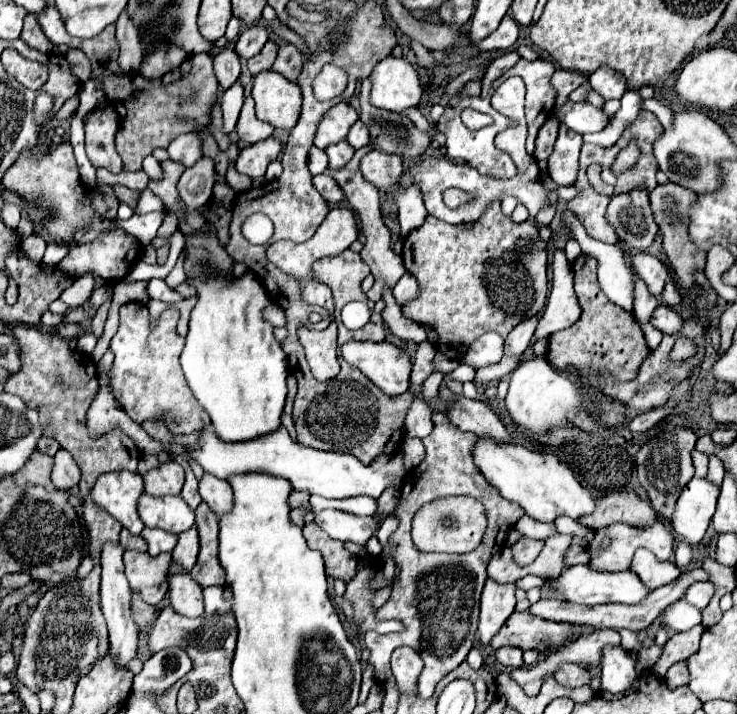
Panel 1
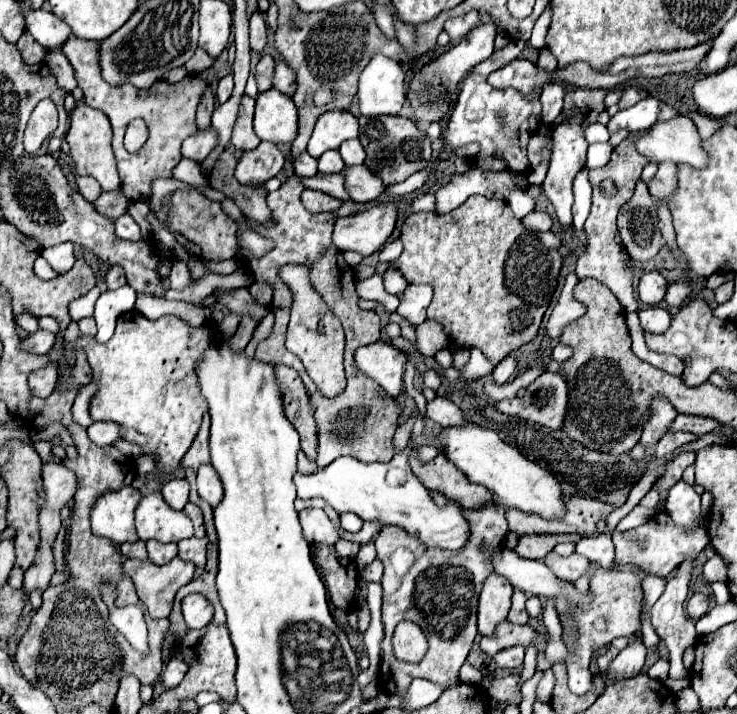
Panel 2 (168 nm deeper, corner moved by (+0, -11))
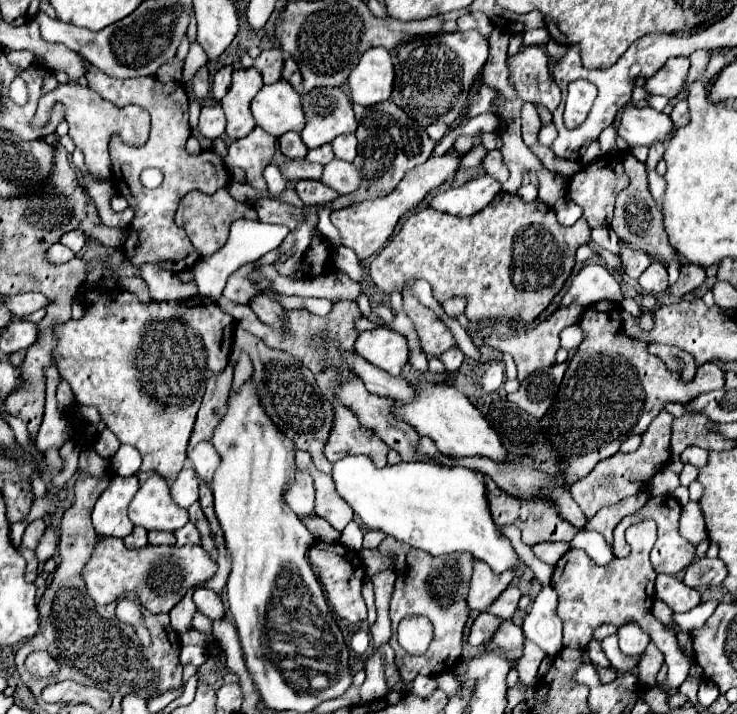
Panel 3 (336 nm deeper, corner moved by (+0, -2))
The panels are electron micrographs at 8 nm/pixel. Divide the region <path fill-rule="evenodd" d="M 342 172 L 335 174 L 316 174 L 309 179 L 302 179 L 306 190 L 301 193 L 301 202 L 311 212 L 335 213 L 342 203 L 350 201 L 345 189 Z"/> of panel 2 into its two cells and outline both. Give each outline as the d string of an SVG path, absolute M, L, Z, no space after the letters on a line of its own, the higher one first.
M342 172L335 174L316 174L309 179L302 179L303 185L306 189L320 190L324 194L329 194L329 196L334 196L345 201L350 201L349 193L345 189L345 178Z
M306 189L301 193L301 202L311 212L335 213L342 206L342 200L324 194L320 190Z

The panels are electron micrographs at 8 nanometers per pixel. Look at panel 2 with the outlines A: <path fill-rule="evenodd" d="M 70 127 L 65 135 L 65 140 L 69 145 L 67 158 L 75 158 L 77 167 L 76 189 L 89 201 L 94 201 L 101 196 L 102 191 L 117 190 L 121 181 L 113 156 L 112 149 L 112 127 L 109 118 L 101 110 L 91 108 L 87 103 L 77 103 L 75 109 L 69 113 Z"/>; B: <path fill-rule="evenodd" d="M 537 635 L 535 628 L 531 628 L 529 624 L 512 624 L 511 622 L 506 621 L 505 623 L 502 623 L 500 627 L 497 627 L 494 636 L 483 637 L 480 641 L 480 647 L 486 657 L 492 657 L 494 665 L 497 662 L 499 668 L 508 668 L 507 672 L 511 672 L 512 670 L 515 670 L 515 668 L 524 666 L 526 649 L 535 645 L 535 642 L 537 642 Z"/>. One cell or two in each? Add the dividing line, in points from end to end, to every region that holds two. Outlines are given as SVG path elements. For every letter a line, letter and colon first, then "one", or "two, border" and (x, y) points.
A: two, border (77, 174), (91, 176), (100, 185), (102, 190)
B: two, border (525, 649), (522, 645), (513, 645), (502, 648), (492, 657)

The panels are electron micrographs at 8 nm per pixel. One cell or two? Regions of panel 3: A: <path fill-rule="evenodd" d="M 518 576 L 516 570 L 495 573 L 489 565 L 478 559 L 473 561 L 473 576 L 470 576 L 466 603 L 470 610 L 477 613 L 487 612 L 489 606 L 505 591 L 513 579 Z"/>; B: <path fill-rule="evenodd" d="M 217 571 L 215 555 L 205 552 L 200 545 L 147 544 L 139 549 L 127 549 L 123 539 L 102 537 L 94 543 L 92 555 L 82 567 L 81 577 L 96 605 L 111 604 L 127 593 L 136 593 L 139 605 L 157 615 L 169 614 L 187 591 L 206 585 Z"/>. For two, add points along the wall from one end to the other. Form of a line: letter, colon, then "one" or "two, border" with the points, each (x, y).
A: one
B: one

